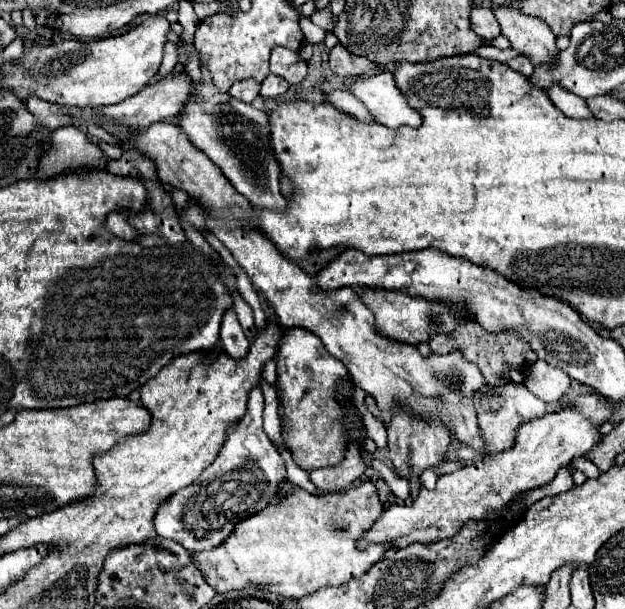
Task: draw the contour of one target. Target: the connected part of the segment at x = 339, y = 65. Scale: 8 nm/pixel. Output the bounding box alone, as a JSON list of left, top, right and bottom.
[329,44,379,76]

